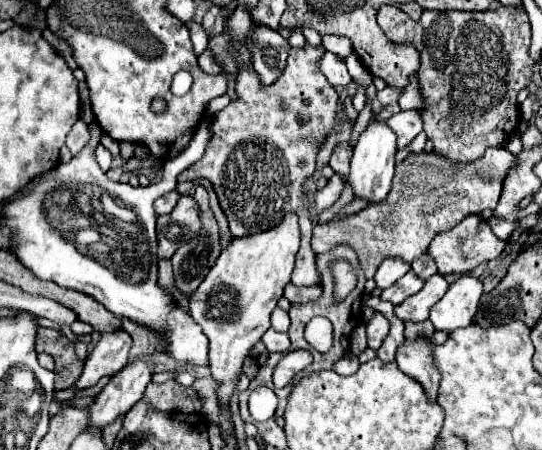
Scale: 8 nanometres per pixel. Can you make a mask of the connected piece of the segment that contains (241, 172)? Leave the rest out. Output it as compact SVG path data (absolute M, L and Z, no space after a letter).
M308 43L304 47L292 47L284 73L270 87L262 87L258 83L256 71L242 65L236 75L236 99L232 99L228 107L212 115L212 121L210 121L212 137L206 145L204 155L190 169L184 169L178 175L178 181L202 177L212 183L218 195L220 207L228 219L232 237L246 237L246 235L268 231L276 227L286 213L296 213L300 219L302 239L300 239L300 251L296 253L296 269L292 271L292 277L290 277L294 285L318 285L314 251L310 247L312 221L308 211L308 199L304 193L304 183L316 171L318 145L320 141L324 141L324 137L332 131L336 123L334 115L336 115L336 103L338 103L336 89L326 81L326 77L318 67L322 55L324 55L322 47L312 47Z

